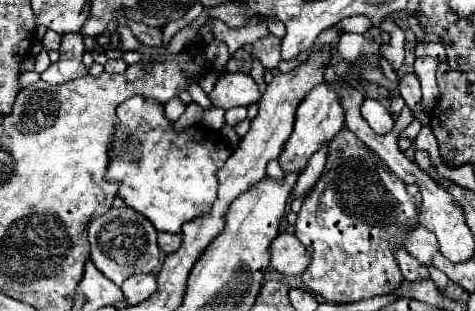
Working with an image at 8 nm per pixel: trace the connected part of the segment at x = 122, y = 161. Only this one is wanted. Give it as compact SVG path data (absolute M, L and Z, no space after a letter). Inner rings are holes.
M145 97L127 99L117 107L117 117L119 125L115 129L107 179L121 179L117 195L125 199L127 207L145 215L157 231L167 233L181 233L185 223L207 215L217 201L217 169L233 153L229 143L217 139L217 133L189 129L175 133L163 115L163 107Z

